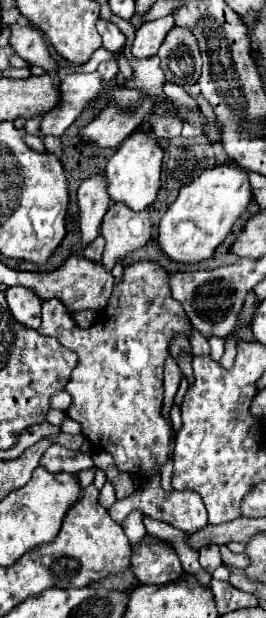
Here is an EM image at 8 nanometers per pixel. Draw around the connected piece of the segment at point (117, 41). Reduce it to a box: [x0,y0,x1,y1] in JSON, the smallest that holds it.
[97,18,125,52]

